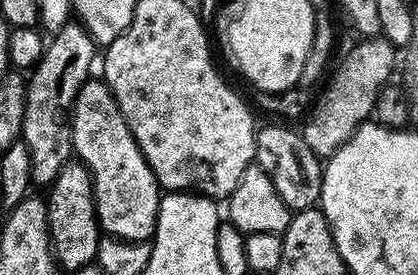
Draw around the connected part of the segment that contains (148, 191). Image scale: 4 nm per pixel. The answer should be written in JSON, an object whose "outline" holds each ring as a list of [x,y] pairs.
{"outline":[[[87,80],[78,93],[74,104],[72,124],[74,126],[74,153],[90,170],[90,177],[94,181],[94,206],[98,212],[98,224],[103,234],[131,242],[149,242],[154,235],[154,228],[158,222],[158,208],[164,193],[158,184],[152,167],[144,159],[144,155],[131,131],[129,123],[122,117],[109,85],[105,80]]]}

